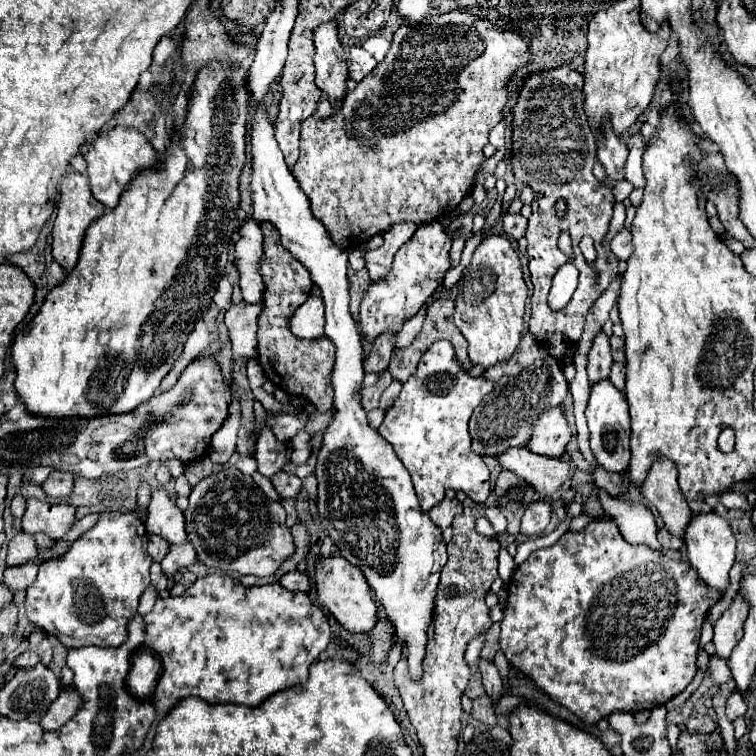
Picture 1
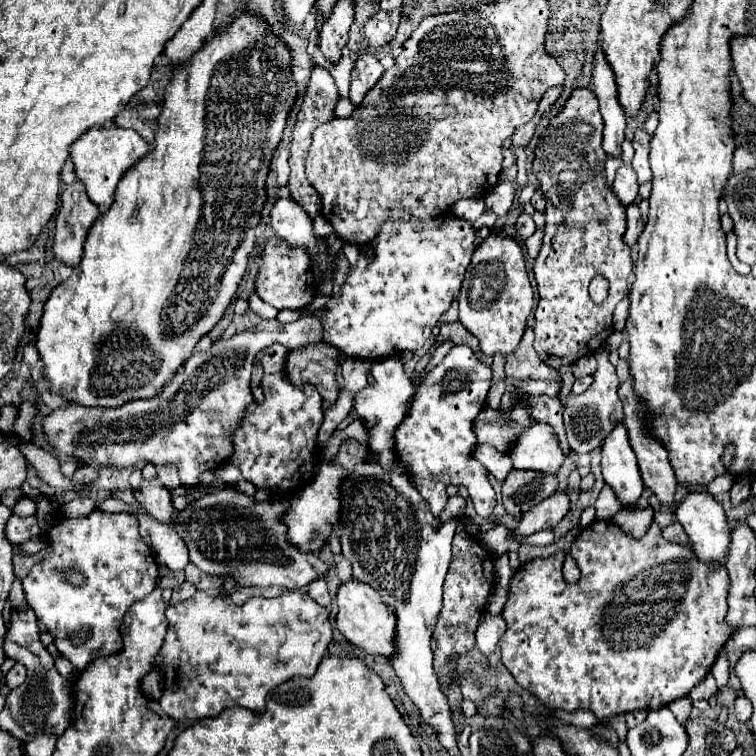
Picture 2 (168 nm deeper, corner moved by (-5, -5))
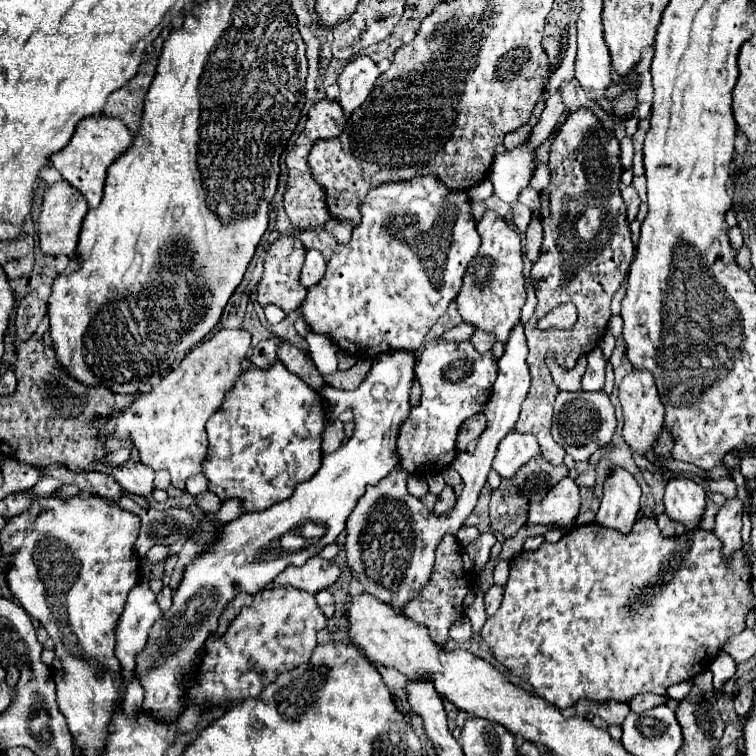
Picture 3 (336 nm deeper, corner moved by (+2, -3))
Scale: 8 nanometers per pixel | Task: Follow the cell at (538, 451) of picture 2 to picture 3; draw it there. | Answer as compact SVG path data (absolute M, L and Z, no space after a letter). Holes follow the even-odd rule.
M514 430L498 444L498 452L492 462L492 468L502 478L512 478L520 466L524 466L528 460L532 460L540 454L542 454L542 450L540 450L536 436Z

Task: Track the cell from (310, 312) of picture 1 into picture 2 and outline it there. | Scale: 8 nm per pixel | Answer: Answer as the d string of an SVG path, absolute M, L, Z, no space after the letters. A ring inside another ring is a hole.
M307 314L291 324L283 322L279 324L277 320L263 320L259 326L239 332L229 340L213 342L213 346L207 352L193 354L181 368L181 372L175 374L175 380L169 386L165 386L159 396L149 400L127 402L119 408L87 408L87 406L65 404L53 410L53 414L45 418L45 434L57 452L61 452L63 456L75 456L85 464L99 464L111 468L135 468L141 464L155 464L155 466L173 464L179 470L181 484L185 488L195 488L205 472L219 468L231 456L233 450L231 430L235 430L245 408L253 400L249 380L251 380L253 358L257 356L257 352L271 346L273 342L279 342L289 350L303 348L321 342L321 334L323 334L321 322L313 314Z

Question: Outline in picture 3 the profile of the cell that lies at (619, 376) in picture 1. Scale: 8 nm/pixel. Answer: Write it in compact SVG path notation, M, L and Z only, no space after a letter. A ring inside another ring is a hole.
M632 370L620 382L618 390L620 390L620 404L622 404L622 414L624 414L622 436L624 436L624 440L626 440L626 444L630 446L632 452L636 452L640 456L646 456L646 452L656 448L658 436L662 432L662 422L664 422L664 406L658 398L654 378L652 378L650 372Z

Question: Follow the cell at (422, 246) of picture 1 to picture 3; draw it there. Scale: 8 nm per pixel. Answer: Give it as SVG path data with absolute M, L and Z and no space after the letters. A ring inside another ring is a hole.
M416 176L368 192L360 214L362 220L352 230L352 240L334 250L324 278L308 288L298 312L312 332L330 338L340 350L356 358L370 358L388 350L414 352L458 296L464 270L478 252L480 236L470 212L468 192L448 192L436 176Z

